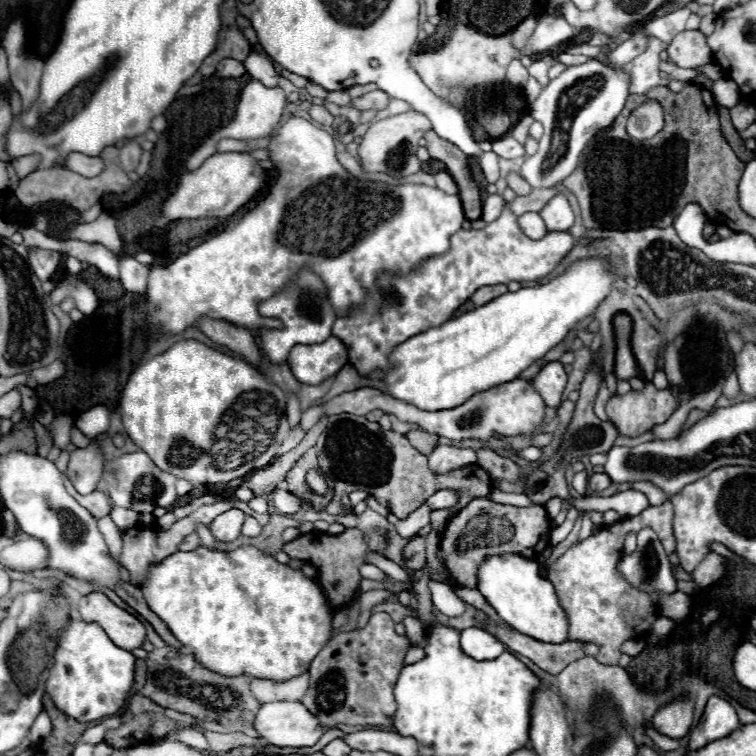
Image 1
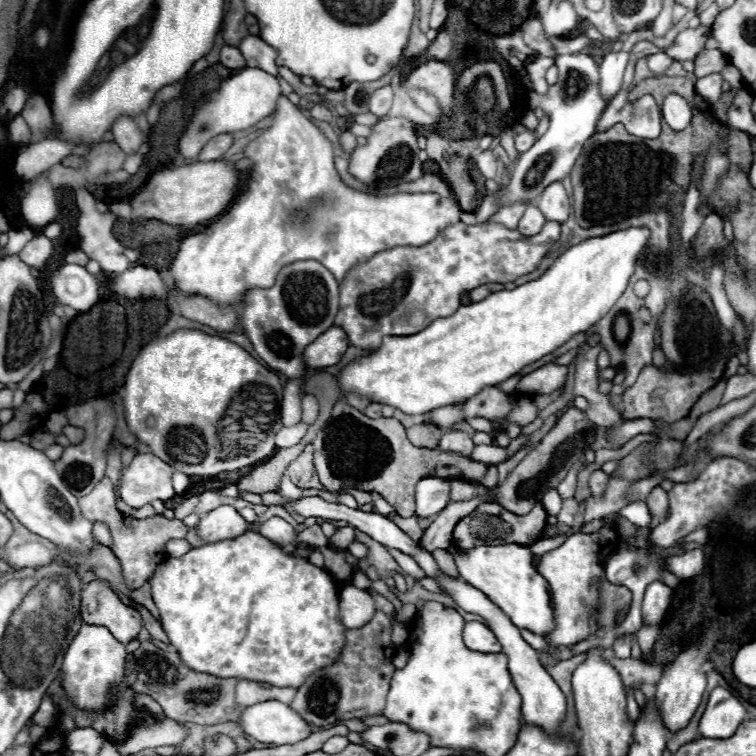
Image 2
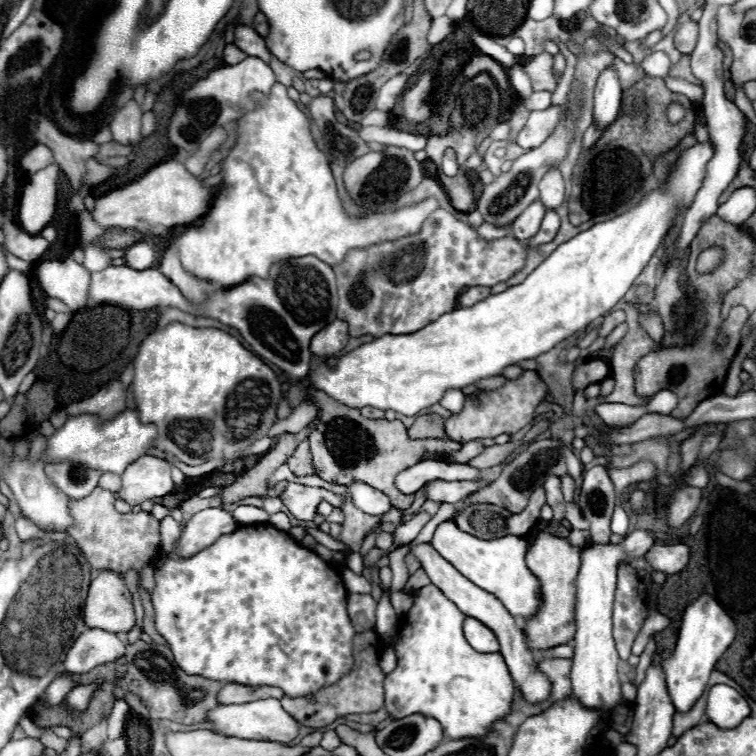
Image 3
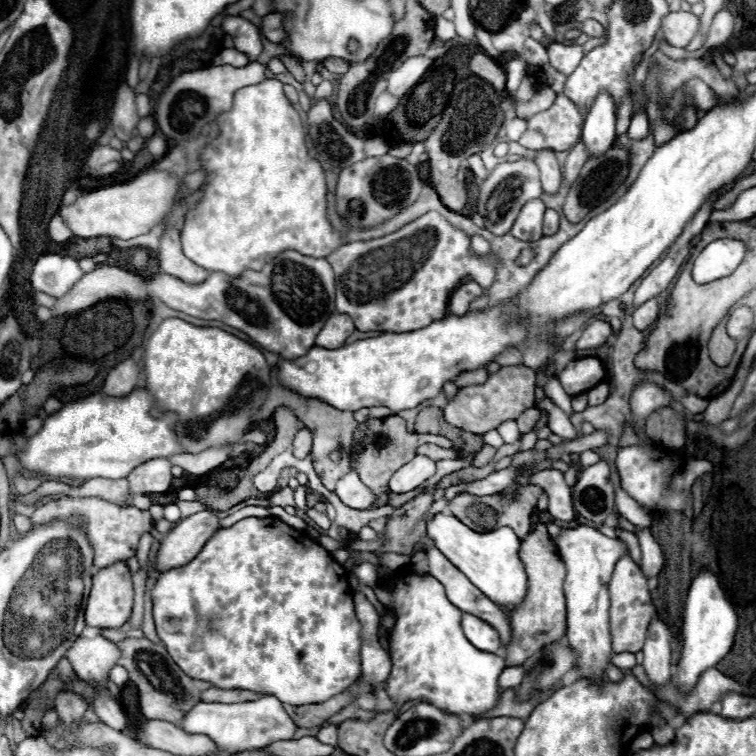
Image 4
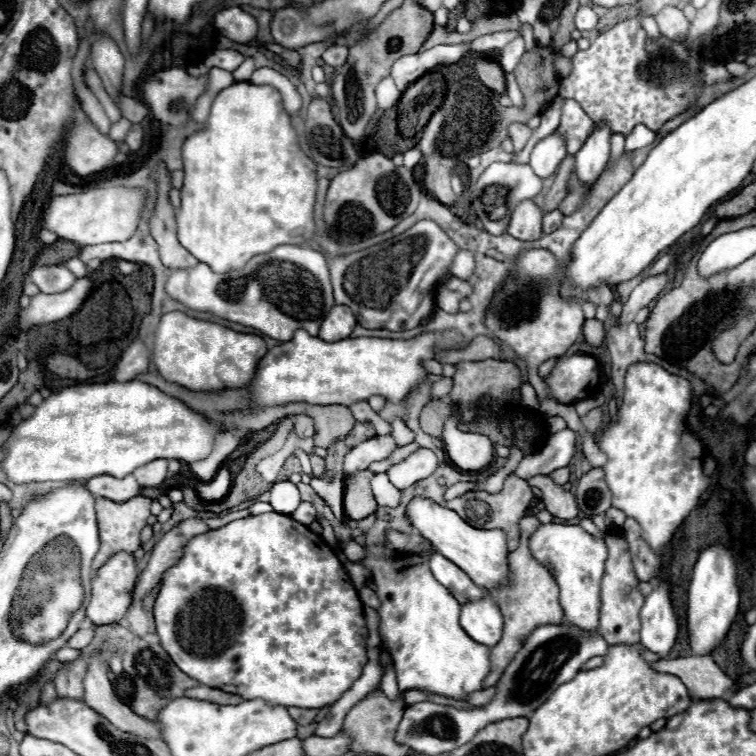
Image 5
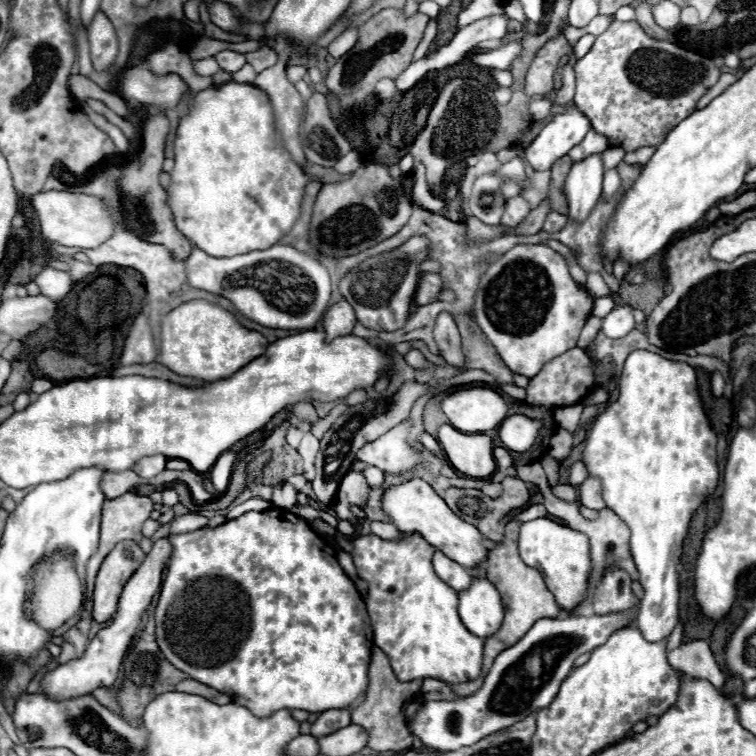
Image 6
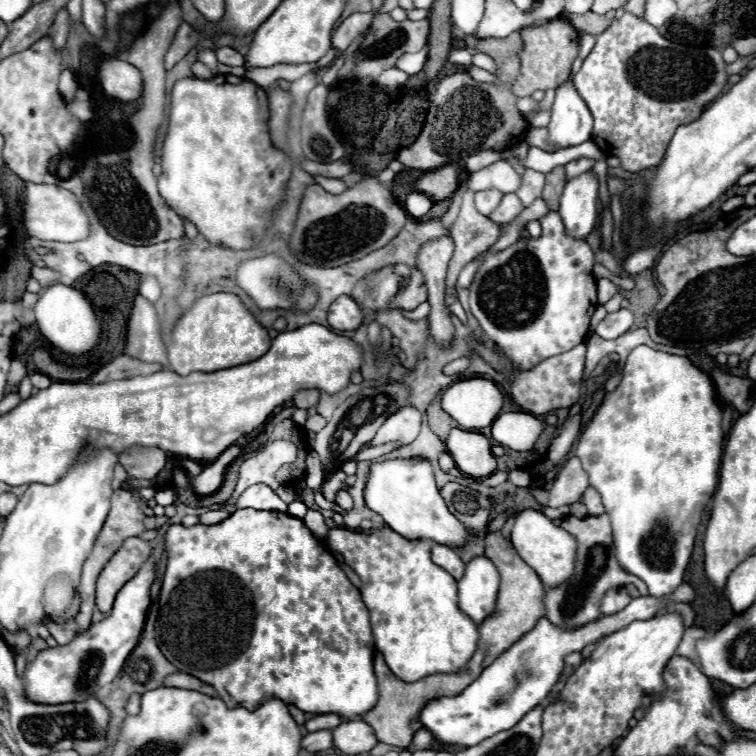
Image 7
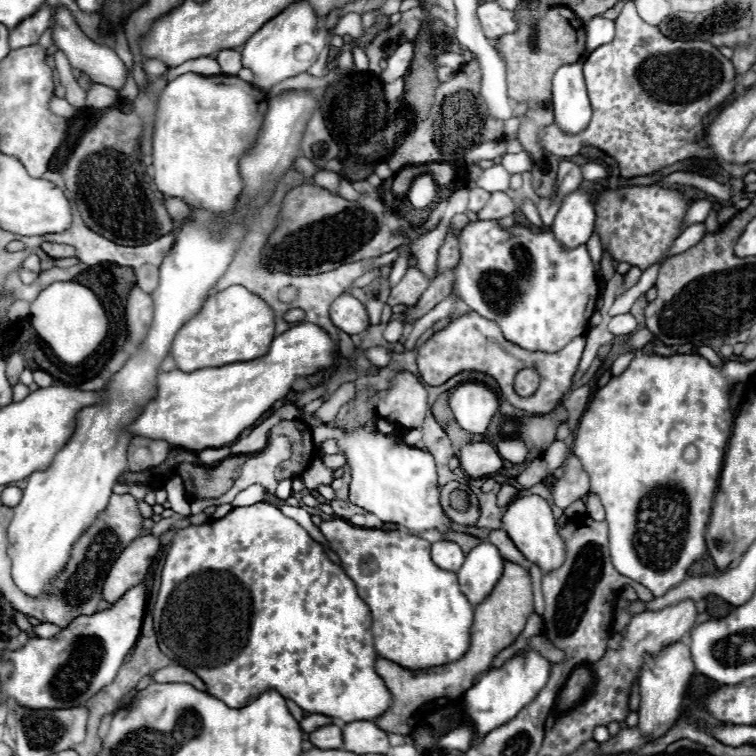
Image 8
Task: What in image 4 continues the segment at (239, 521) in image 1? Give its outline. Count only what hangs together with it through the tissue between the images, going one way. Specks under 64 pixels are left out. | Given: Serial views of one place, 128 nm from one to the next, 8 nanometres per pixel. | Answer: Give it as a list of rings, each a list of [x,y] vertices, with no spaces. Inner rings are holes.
[[[202,510],[188,518],[182,518],[164,536],[152,572],[160,574],[164,570],[188,564],[218,528],[218,518],[210,510]]]

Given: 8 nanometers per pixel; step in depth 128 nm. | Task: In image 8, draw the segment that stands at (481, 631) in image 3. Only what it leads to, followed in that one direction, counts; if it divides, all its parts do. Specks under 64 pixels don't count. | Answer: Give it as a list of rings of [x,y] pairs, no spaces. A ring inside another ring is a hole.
[[[486,540],[466,554],[466,560],[456,574],[462,592],[476,606],[482,602],[482,598],[486,598],[486,594],[490,594],[494,582],[498,582],[502,576],[502,570],[504,558],[500,556],[498,548]]]

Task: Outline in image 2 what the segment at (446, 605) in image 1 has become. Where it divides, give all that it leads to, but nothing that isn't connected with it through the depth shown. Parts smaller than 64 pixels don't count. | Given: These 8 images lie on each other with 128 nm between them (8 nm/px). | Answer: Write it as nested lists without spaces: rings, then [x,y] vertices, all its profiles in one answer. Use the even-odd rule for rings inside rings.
[[[387,547],[387,550],[405,573],[416,577],[417,579],[426,577],[424,571],[418,566],[413,558],[408,555],[403,555],[402,552],[393,548]]]

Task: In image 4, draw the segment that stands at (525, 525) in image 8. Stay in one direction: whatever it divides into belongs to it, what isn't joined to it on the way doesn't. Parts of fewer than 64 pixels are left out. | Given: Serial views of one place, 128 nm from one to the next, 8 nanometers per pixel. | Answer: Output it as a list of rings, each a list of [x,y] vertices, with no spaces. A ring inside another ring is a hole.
[[[592,526],[562,528],[558,536],[550,536],[560,560],[566,566],[564,578],[564,596],[568,610],[568,630],[566,638],[570,646],[578,652],[578,670],[584,678],[602,680],[604,666],[610,662],[612,640],[608,630],[608,580],[618,558],[628,550],[622,540],[608,538]]]

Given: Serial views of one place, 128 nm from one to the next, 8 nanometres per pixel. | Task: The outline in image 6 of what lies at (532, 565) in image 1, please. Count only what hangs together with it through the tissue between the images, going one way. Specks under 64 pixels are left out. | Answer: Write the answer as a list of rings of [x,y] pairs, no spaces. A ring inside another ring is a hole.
[[[412,478],[406,480],[398,486],[388,486],[384,494],[380,496],[380,504],[384,512],[390,516],[392,524],[402,532],[402,534],[412,534],[420,532],[420,536],[430,542],[436,550],[444,552],[448,558],[462,566],[478,566],[486,558],[486,548],[482,546],[484,536],[470,526],[468,522],[462,522],[448,506],[446,502],[434,492],[434,488],[422,480],[422,478]]]

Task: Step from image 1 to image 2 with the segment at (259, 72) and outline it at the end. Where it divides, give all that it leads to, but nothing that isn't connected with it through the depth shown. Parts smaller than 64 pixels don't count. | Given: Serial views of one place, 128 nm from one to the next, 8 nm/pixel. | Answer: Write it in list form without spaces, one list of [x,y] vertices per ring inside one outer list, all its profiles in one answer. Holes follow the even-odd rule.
[[[246,36],[246,38],[240,42],[238,48],[242,50],[248,66],[258,66],[260,70],[264,70],[264,72],[268,72],[268,74],[278,76],[278,66],[276,66],[276,62],[274,62],[276,54],[274,54],[274,50],[272,50],[266,42],[262,42],[258,36]]]

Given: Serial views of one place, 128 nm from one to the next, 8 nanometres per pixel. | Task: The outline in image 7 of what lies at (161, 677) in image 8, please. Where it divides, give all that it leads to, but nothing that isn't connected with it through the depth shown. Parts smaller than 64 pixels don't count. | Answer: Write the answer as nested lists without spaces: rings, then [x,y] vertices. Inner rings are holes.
[[[174,672],[174,674],[166,676],[166,678],[164,678],[164,686],[196,690],[196,692],[202,692],[202,694],[208,694],[208,696],[214,696],[214,698],[216,698],[216,690],[214,690],[212,686],[208,686],[206,682],[190,676],[190,674],[184,674],[184,672]]]

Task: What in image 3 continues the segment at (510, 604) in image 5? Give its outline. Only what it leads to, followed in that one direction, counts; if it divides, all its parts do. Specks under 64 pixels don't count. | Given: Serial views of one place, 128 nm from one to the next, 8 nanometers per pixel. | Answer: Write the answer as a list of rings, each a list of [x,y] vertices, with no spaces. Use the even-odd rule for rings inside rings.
[[[542,530],[542,532],[536,534],[536,538],[528,546],[526,564],[540,582],[540,600],[542,600],[538,612],[534,616],[526,618],[524,636],[526,636],[528,648],[530,650],[546,650],[546,648],[554,648],[554,646],[570,642],[574,638],[574,594],[576,594],[574,580],[576,580],[576,574],[578,574],[578,568],[580,568],[580,548],[574,548],[564,538],[552,536],[546,530]]]

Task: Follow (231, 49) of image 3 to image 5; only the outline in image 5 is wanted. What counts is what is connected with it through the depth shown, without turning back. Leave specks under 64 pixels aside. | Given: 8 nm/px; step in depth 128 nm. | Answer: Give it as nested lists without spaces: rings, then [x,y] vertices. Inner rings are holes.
[[[214,50],[206,60],[204,64],[208,68],[222,68],[222,70],[236,70],[242,62],[246,60],[246,56],[242,56],[240,52],[236,50]]]

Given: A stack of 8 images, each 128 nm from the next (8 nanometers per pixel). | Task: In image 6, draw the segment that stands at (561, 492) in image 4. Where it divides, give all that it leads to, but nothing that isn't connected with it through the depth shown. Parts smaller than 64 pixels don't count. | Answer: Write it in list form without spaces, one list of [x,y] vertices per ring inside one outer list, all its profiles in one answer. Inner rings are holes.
[[[540,464],[516,466],[516,470],[518,470],[518,478],[520,478],[520,480],[532,482],[532,484],[536,484],[536,486],[542,490],[542,494],[544,494],[544,506],[546,506],[548,514],[562,518],[568,528],[586,534],[588,540],[590,540],[592,570],[590,570],[590,576],[588,576],[588,594],[586,594],[586,600],[584,600],[580,606],[576,606],[574,610],[568,610],[566,616],[578,616],[578,610],[580,610],[586,602],[592,600],[596,586],[598,586],[598,582],[602,580],[602,576],[604,576],[604,572],[606,572],[608,568],[620,568],[620,570],[628,572],[628,576],[630,576],[632,580],[638,578],[638,570],[636,570],[636,566],[634,566],[634,560],[630,558],[630,548],[628,548],[628,536],[630,536],[628,526],[626,526],[612,510],[604,508],[604,510],[600,510],[600,514],[598,514],[596,520],[586,520],[586,518],[578,512],[578,504],[568,504],[568,502],[564,502],[564,500],[560,500],[560,498],[556,498],[556,496],[552,494],[552,490],[550,490],[550,486],[548,486],[548,480],[546,480],[546,474],[544,474],[544,470],[542,470]]]

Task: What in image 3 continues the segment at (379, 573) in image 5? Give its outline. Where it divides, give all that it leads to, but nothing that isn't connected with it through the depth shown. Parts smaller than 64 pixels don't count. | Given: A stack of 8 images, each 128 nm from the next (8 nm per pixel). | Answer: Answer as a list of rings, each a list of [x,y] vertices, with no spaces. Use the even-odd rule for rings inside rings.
[[[426,584],[418,588],[414,594],[414,604],[406,612],[406,620],[402,630],[398,632],[398,640],[394,644],[394,652],[398,658],[398,666],[386,674],[384,690],[386,690],[386,710],[392,718],[406,718],[410,714],[426,714],[438,718],[442,722],[446,740],[482,736],[496,722],[502,720],[504,714],[510,712],[514,700],[514,682],[508,672],[508,666],[500,654],[478,654],[462,634],[464,614],[442,594],[434,584]]]

